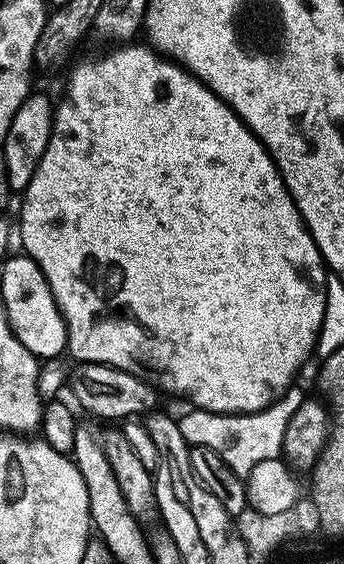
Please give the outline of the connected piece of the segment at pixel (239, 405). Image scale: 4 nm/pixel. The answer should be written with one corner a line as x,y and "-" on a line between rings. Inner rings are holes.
118,46
107,56
99,60
90,60
82,64
70,76
70,89
66,92
66,101
60,103
54,110
54,125
52,134
48,138
48,150
44,150
44,158
40,158
40,166
36,166
36,174
32,174
32,182
28,182
25,192
21,193
22,213
16,220
16,230
22,239
21,251
32,257
44,270
44,278
48,278
48,286
56,298
56,306
62,312
66,323
66,347
70,354
74,354
75,361
87,364
107,364
113,368
124,370
133,376
139,376
148,384
153,384
159,393
167,392
170,396
179,396
187,400
194,408
203,408
205,412
219,412
229,416
239,416
245,412
259,412
270,404
273,404
287,388
295,383
294,375
306,364
306,359
314,352
318,344
318,335
322,332
322,323
326,320
328,305
326,302
326,278
328,269
325,260
322,259
320,250
312,238
312,234
306,229
306,223
302,221
300,210
292,198
292,194
286,189
286,184
279,174
273,158
270,157
265,146
258,137
250,131
240,117
234,113
234,109
218,97
218,93
205,88
198,79
190,75
181,64
151,50
149,47
134,48
135,46

